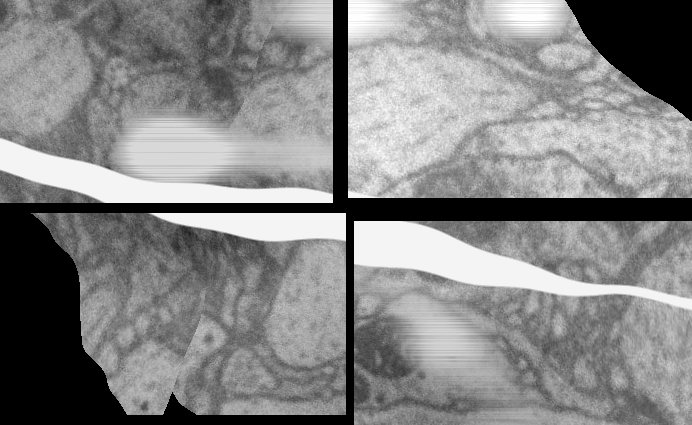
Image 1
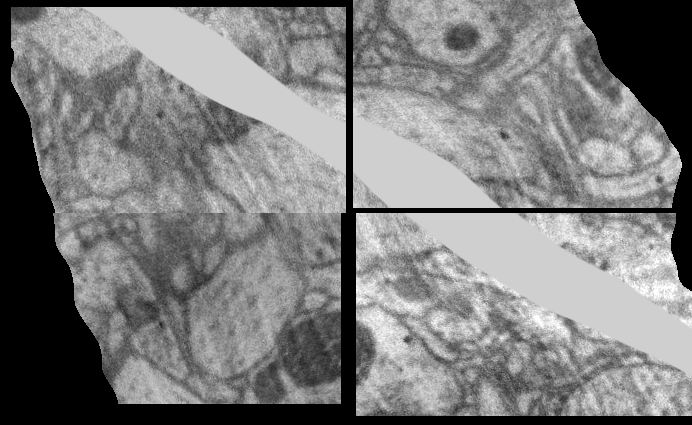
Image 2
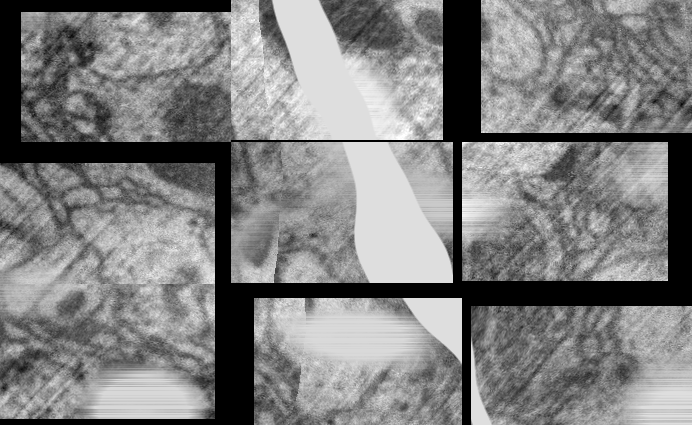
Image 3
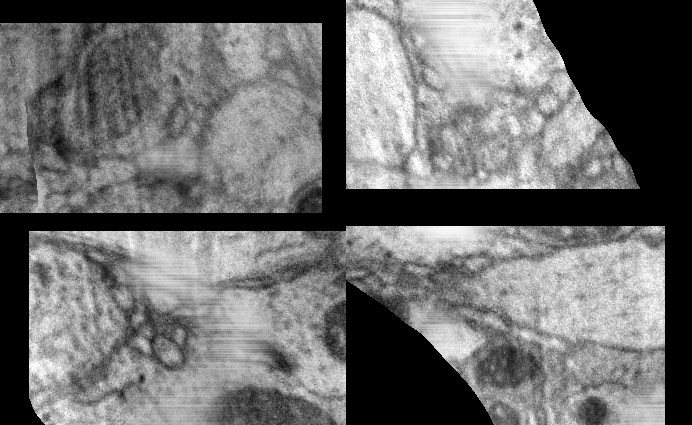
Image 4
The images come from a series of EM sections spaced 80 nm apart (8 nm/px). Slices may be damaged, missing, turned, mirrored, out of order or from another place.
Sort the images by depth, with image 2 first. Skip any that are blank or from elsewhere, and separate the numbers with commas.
2, 1, 4, 3

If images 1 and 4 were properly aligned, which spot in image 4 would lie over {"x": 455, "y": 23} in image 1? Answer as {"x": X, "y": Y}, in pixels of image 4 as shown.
{"x": 570, "y": 361}

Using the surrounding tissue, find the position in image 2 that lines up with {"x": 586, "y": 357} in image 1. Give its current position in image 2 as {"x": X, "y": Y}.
{"x": 532, "y": 399}

